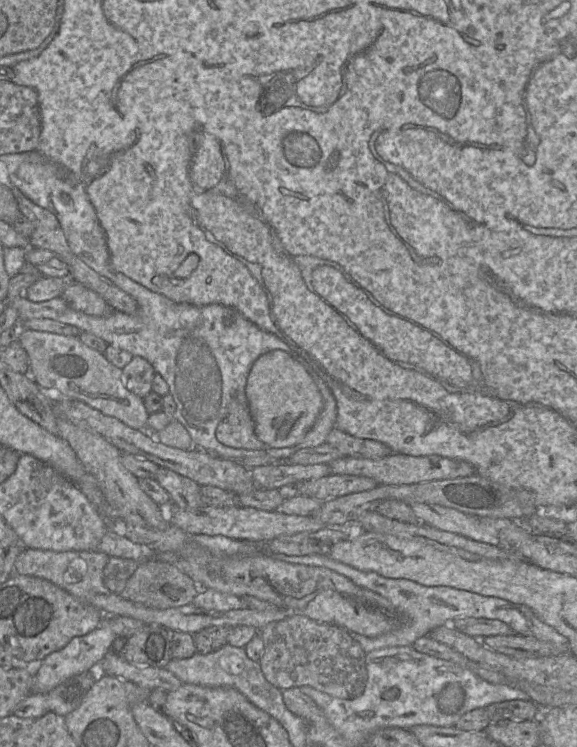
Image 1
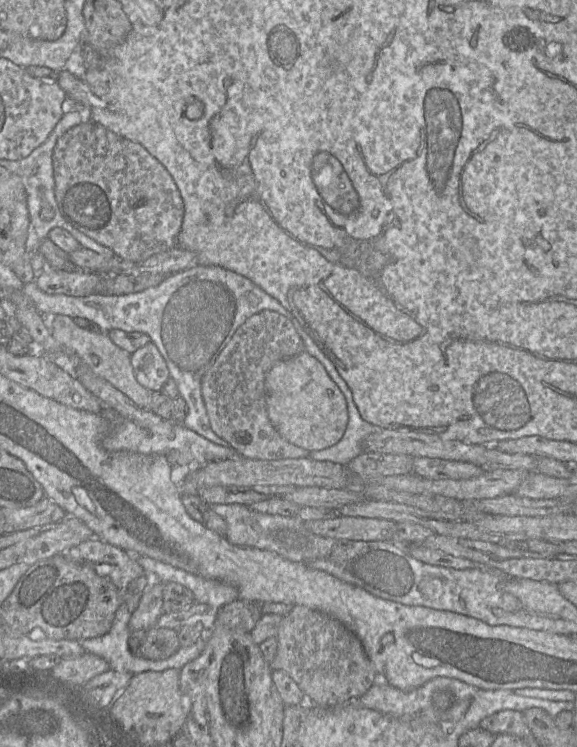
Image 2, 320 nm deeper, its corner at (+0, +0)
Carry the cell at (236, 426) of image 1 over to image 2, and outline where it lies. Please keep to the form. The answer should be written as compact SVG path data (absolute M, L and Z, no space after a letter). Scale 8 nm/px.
M271 310L249 317L202 378L202 397L211 428L239 456L260 460L309 457L309 451L280 435L269 420L266 405L267 373L277 362L305 351L294 321L294 317Z

